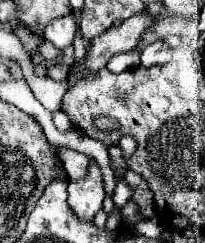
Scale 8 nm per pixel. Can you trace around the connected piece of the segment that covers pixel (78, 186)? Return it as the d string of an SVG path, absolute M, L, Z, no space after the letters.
M95 161L91 163L87 177L79 181L69 181L67 193L69 193L69 207L77 215L77 219L93 221L95 213L103 207L105 199L103 177Z

